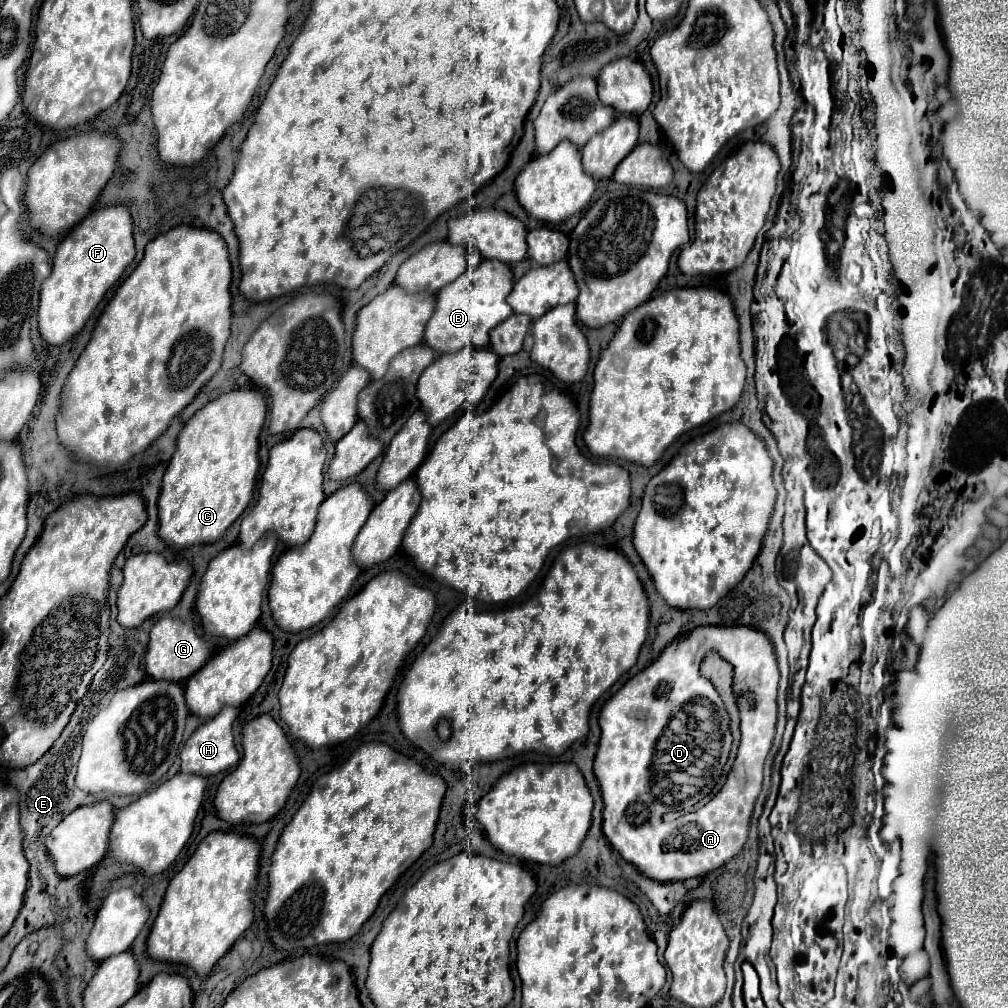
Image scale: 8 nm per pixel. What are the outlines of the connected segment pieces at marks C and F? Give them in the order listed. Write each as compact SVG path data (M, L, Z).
M244 387L210 401L184 425L158 497L158 533L170 547L186 549L196 543L218 541L248 507L260 467L258 437L264 417L264 395Z
M126 205L94 209L80 221L58 245L52 261L52 275L40 289L38 327L44 341L50 345L64 345L72 335L80 333L104 293L122 277L134 253L132 217Z

